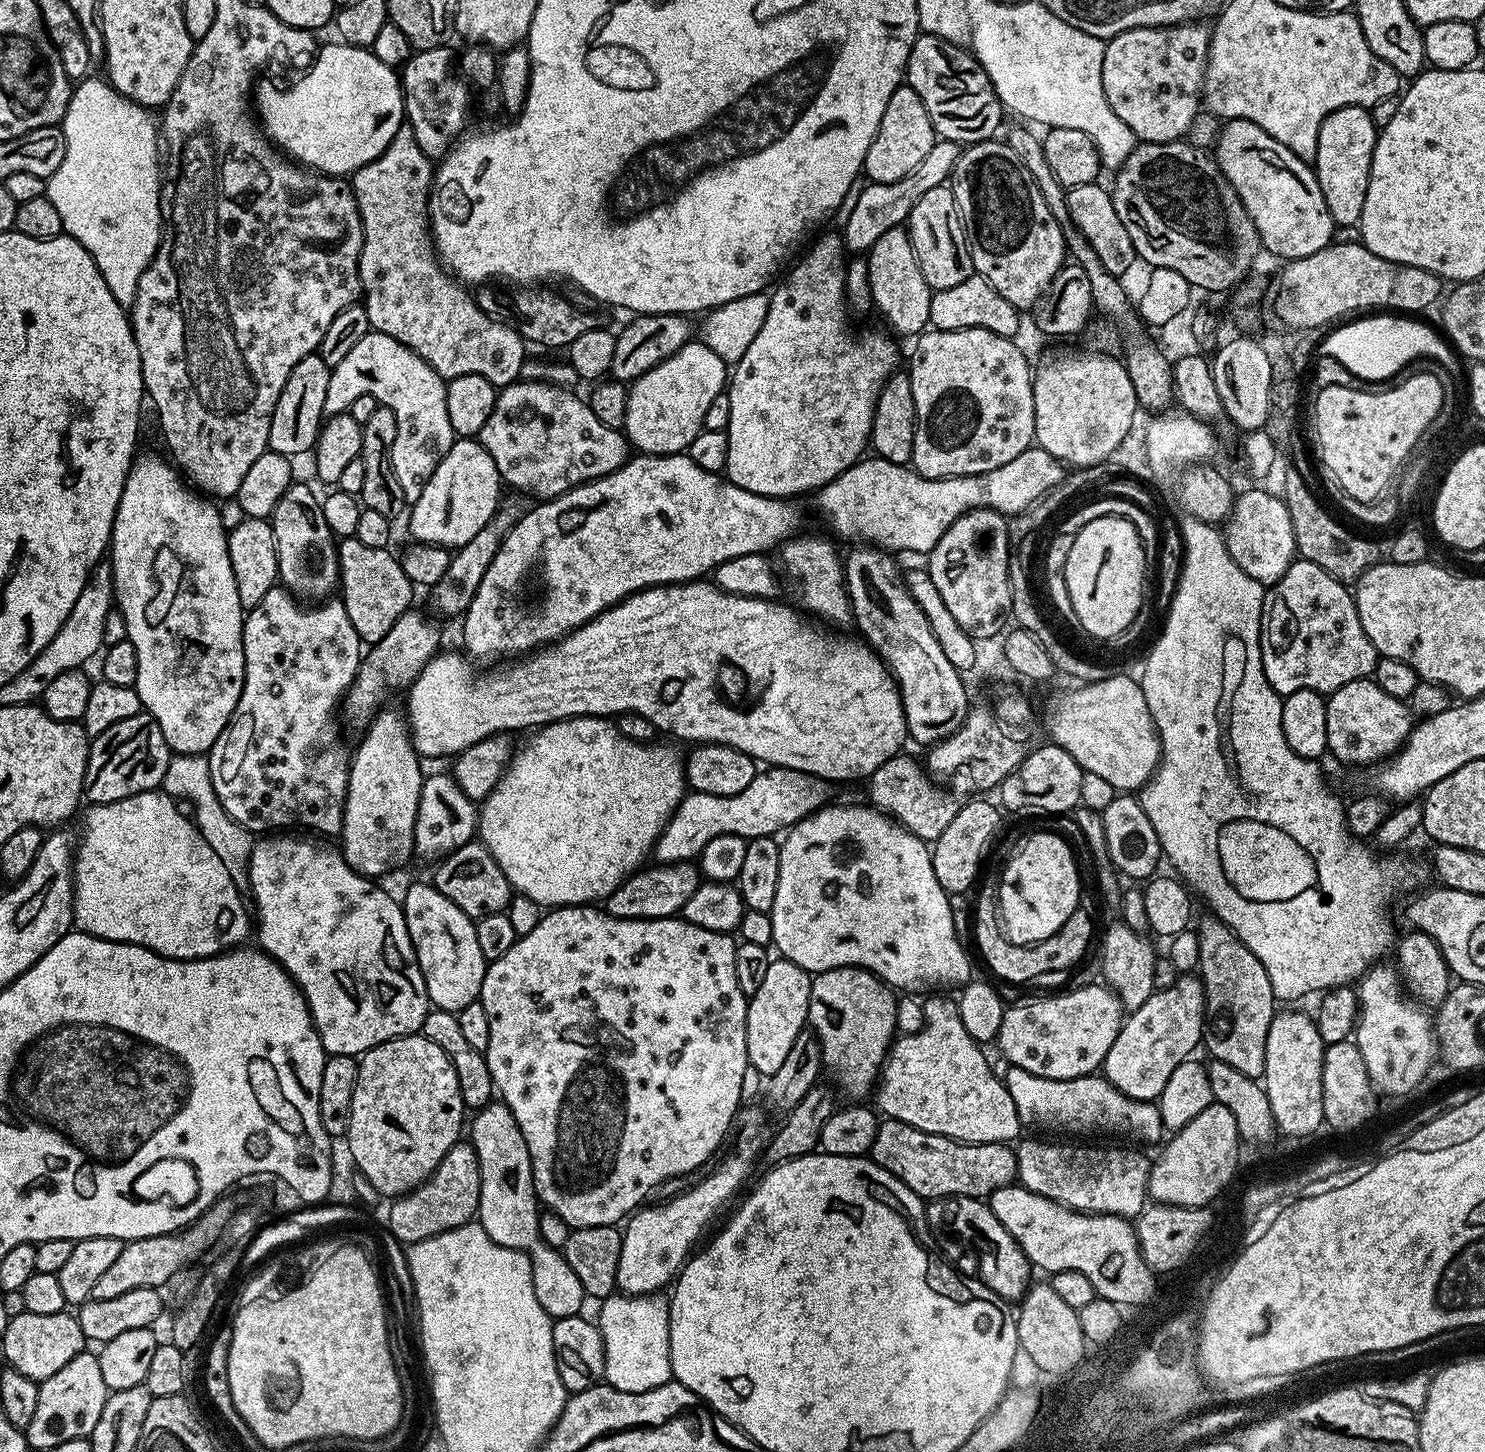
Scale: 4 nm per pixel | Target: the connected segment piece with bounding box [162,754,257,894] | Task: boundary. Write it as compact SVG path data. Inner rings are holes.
M173 755L171 762L166 766L162 788L169 796L179 798L181 801L189 800L192 803L190 816L202 838L206 838L206 843L212 847L214 854L218 854L218 859L226 865L226 870L230 870L230 878L234 878L234 886L238 891L242 894L251 893L248 863L257 837L249 828L243 828L238 822L234 822L234 818L226 814L226 806L218 802L218 794L214 794L214 782L210 778L210 762L207 755Z

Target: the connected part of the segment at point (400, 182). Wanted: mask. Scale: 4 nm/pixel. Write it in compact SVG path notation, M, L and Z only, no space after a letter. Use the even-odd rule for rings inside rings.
M401 126L395 132L391 133L386 150L382 150L382 154L378 158L374 158L374 162L362 166L357 172L352 173L350 177L352 193L356 195L358 210L360 211L360 221L362 222L362 230L364 231L364 245L360 251L360 286L362 289L362 303L364 309L368 312L368 323L371 331L390 334L390 338L394 338L398 342L402 342L402 346L414 350L414 354L421 356L445 382L454 378L462 378L462 374L482 374L482 378L486 378L489 382L496 385L497 389L502 389L506 385L517 383L521 379L526 363L526 357L524 357L526 341L511 324L506 324L504 321L486 314L479 308L476 304L475 295L461 281L449 275L444 265L440 263L436 255L430 227L430 193L432 190L433 175L433 161L422 150L422 146L418 146L412 129L407 126Z

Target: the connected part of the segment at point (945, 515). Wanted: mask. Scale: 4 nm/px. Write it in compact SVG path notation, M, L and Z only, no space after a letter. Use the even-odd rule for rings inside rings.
M1039 446L1022 450L1018 458L1010 458L1010 462L994 470L986 470L973 476L951 476L937 480L926 478L921 472L902 464L886 462L879 458L868 459L857 460L856 464L846 469L841 476L834 478L825 488L819 489L814 496L816 508L820 511L821 518L828 523L827 531L833 537L856 540L852 542L863 542L865 545L882 548L885 552L893 554L931 552L934 546L938 546L942 534L946 534L946 530L950 530L950 526L954 526L954 522L962 518L962 514L975 508L993 508L995 512L1001 512L1005 518L1017 516L1031 504L1041 500L1050 489L1059 486L1066 475L1065 465L1061 464L1058 458L1046 454L1046 450Z

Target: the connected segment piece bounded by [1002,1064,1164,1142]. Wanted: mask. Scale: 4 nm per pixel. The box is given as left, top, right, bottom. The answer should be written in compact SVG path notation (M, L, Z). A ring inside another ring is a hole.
M1014 1064L1002 1079L1014 1101L1023 1127L1042 1128L1066 1134L1132 1134L1138 1140L1158 1141L1164 1134L1160 1107L1153 1101L1132 1099L1122 1094L1100 1074L1076 1079L1050 1079L1030 1074L1020 1064Z

